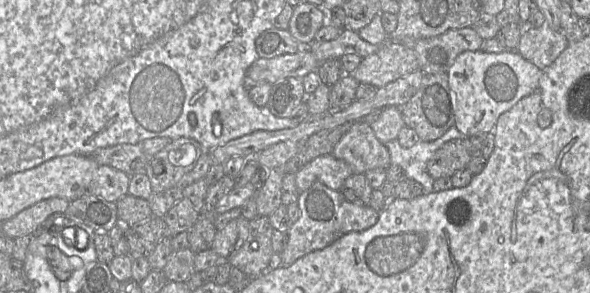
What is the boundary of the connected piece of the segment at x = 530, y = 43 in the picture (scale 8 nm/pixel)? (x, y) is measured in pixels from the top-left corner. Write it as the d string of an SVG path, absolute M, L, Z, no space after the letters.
M548 25L540 28L528 26L523 29L517 52L543 71L557 59L568 44L560 30L554 30Z

